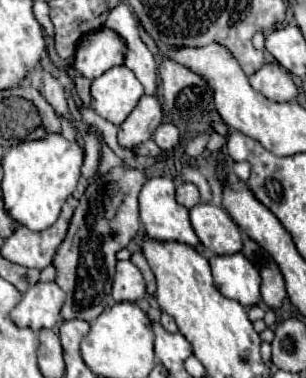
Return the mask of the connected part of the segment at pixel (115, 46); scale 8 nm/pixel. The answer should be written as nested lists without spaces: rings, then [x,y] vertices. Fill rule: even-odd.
[[[100,28],[80,38],[74,54],[74,68],[94,80],[114,66],[120,66],[126,56],[126,44],[110,28]]]

